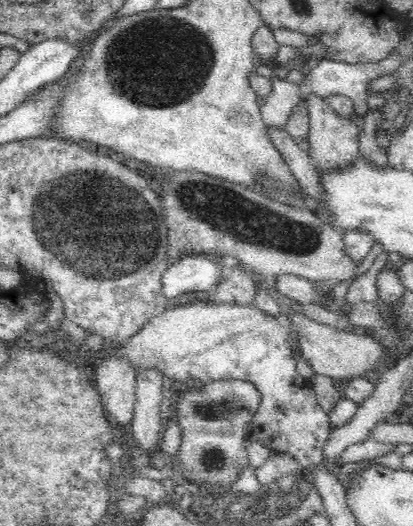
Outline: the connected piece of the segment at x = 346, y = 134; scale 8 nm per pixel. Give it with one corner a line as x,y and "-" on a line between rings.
315,93
306,98
307,107
309,107
309,155
313,166
320,174
327,170
341,170
349,164
353,164
360,156
359,152
359,134
361,119
356,117
341,117
331,109
325,97
316,96

